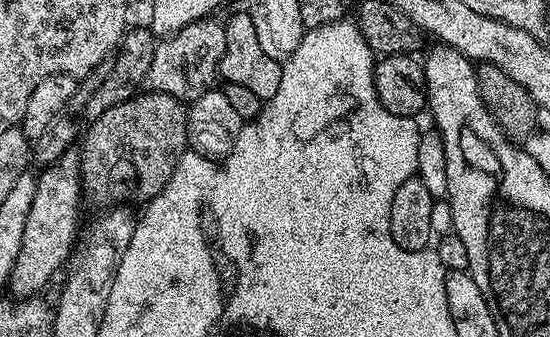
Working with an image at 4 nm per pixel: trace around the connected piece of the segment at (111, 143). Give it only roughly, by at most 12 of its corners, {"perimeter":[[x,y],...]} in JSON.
{"perimeter":[[154,89],[81,139],[88,192],[149,201],[188,150],[184,100]]}

